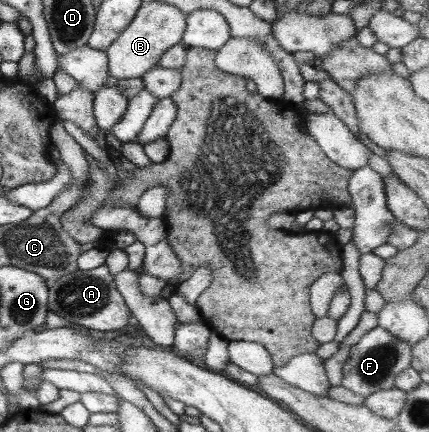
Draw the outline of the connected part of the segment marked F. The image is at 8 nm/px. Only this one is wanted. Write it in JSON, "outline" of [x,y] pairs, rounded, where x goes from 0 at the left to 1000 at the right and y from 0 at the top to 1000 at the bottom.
{"outline":[[[881,755],[853,769],[844,785],[816,810],[811,831],[797,850],[797,896],[851,921],[918,896],[923,870],[958,850],[960,799],[909,775],[900,762]]]}

